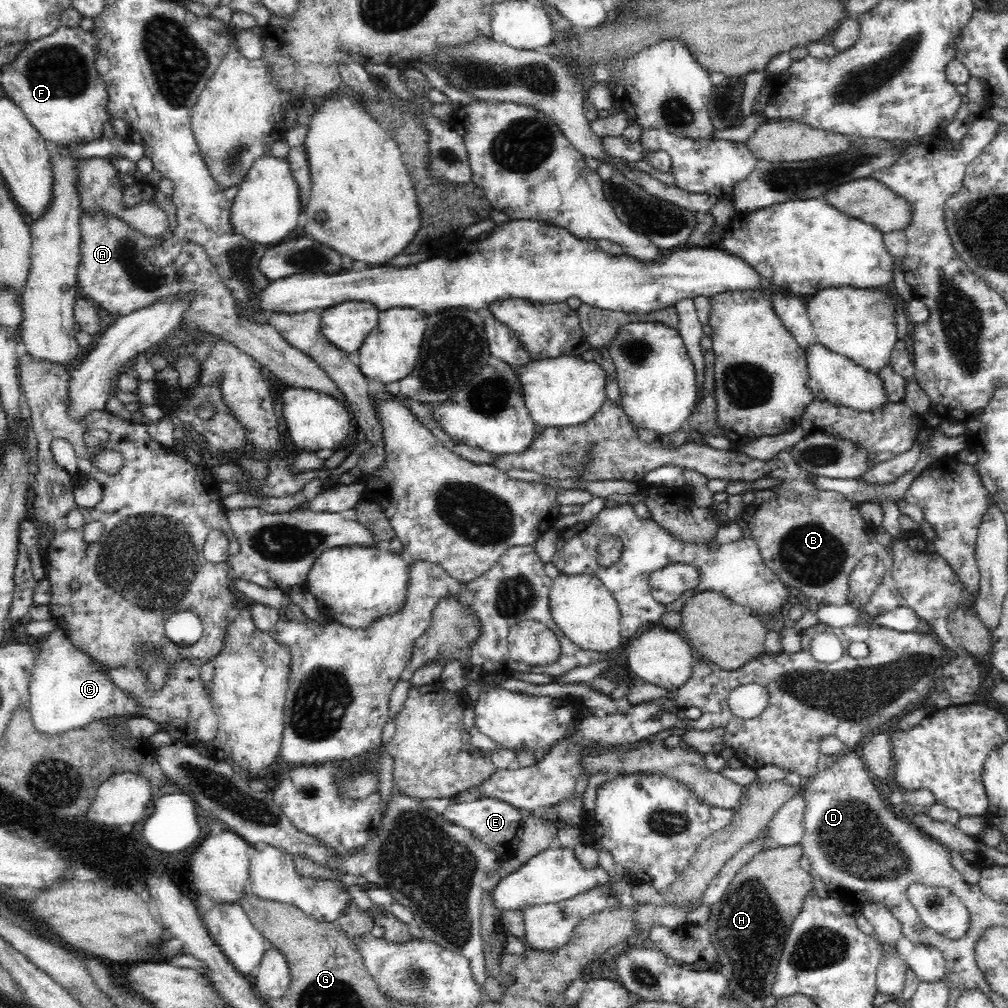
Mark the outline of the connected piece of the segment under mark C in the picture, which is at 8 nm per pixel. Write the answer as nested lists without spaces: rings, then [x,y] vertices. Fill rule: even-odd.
[[[61,627],[40,642],[29,687],[29,708],[34,728],[40,734],[64,734],[103,719],[123,719],[138,714],[139,703],[108,678],[108,666],[74,646]]]

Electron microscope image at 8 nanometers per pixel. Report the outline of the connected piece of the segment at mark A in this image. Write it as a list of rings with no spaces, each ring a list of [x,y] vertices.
[[[144,181],[126,188],[126,194],[122,195],[122,201],[126,200],[126,207],[130,206],[130,198],[133,207],[142,203],[160,206],[167,214],[169,228],[161,236],[148,237],[132,229],[126,222],[111,217],[110,213],[91,213],[90,210],[82,207],[81,258],[77,286],[82,288],[83,298],[90,299],[96,307],[110,314],[124,316],[150,307],[153,302],[166,297],[176,297],[176,299],[186,297],[187,306],[182,314],[182,324],[194,326],[204,334],[209,333],[234,344],[240,352],[251,356],[261,366],[265,366],[265,370],[268,370],[269,374],[272,374],[283,386],[322,391],[347,406],[345,394],[338,390],[333,379],[313,361],[313,358],[290,345],[270,323],[254,324],[237,312],[234,297],[230,296],[230,291],[226,288],[222,277],[207,260],[207,256],[204,256],[203,246],[186,245],[178,258],[170,262],[164,270],[151,264],[143,256],[144,250],[171,240],[177,228],[175,207],[172,206],[169,195],[161,193],[156,186]]]

